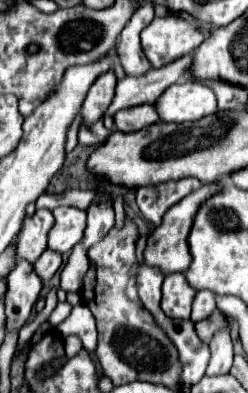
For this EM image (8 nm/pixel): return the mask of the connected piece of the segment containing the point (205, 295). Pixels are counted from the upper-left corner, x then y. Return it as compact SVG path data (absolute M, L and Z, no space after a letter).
M198 291L194 305L192 305L192 321L202 321L204 317L210 317L210 313L216 309L216 295L212 291Z

